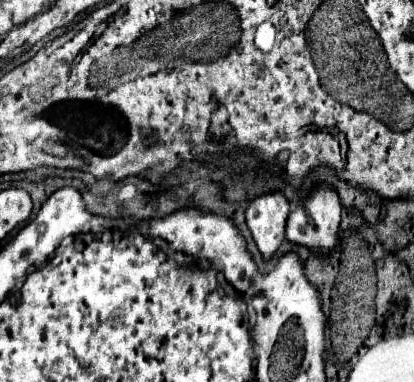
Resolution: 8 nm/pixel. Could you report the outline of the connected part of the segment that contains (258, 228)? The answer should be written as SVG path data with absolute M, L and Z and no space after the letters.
M281 192L265 194L251 200L245 212L247 226L265 262L275 256L277 248L285 240L285 226L289 212L291 212L291 204L285 200Z

